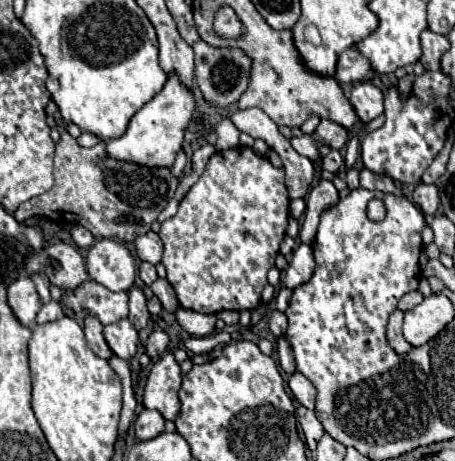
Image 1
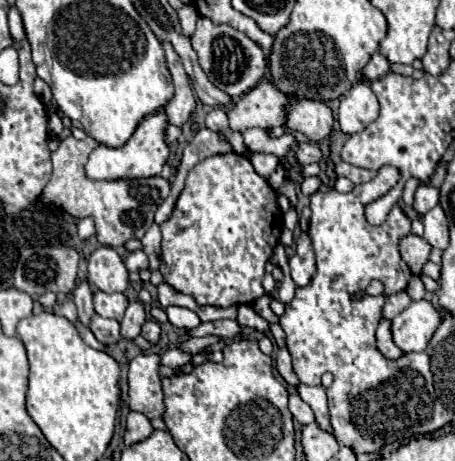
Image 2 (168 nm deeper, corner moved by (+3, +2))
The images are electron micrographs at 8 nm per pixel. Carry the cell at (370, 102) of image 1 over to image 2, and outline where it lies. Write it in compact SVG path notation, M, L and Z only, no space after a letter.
M356 83L340 101L338 123L344 135L366 129L378 117L378 99L370 89L370 83Z

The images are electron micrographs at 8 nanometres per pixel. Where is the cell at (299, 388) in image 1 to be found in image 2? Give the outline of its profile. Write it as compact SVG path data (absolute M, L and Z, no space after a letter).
M298 385L298 395L302 397L304 403L308 403L316 415L316 423L320 429L332 433L330 417L328 417L328 405L326 405L326 393L324 387L310 387L310 385Z

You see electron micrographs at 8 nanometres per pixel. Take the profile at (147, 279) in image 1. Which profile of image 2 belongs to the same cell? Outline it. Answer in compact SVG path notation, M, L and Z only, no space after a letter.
M132 251L126 259L126 269L128 271L142 271L148 269L148 257L144 251Z

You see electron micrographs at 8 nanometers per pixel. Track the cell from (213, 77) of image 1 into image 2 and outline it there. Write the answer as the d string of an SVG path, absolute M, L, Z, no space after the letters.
M208 17L198 19L196 31L192 35L192 47L198 53L200 65L206 71L208 79L230 97L248 93L264 77L268 67L264 51L256 45L256 41L252 41L246 33L232 29L230 25L212 25Z

